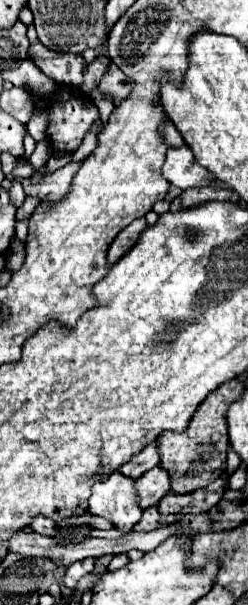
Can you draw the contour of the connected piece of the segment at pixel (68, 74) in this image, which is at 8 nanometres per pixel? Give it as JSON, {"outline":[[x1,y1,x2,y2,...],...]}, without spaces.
{"outline":[[40,42,30,46,30,52,34,54,36,66,56,80,58,84,72,84,72,86,82,86,84,84,84,70,86,62,82,56,76,54,58,54,48,48,44,48]]}

